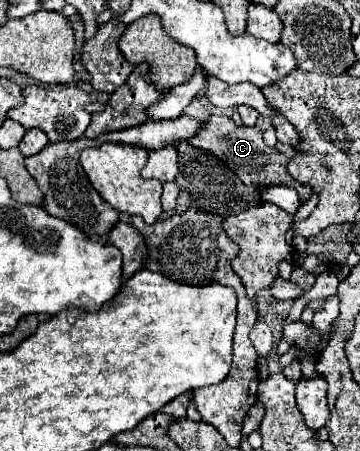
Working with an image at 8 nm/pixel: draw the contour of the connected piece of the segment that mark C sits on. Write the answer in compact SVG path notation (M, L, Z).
M210 116L208 124L204 128L204 132L200 132L200 136L194 136L190 140L192 146L208 150L212 154L216 154L220 160L224 160L228 164L228 168L234 170L234 174L246 184L246 186L256 186L256 188L268 188L268 186L290 186L298 192L298 196L306 202L312 194L312 188L308 184L300 184L296 182L288 170L286 164L290 162L288 156L284 156L282 152L278 152L276 148L270 148L264 144L262 132L258 128L248 128L242 126L238 128L230 118L226 116Z

